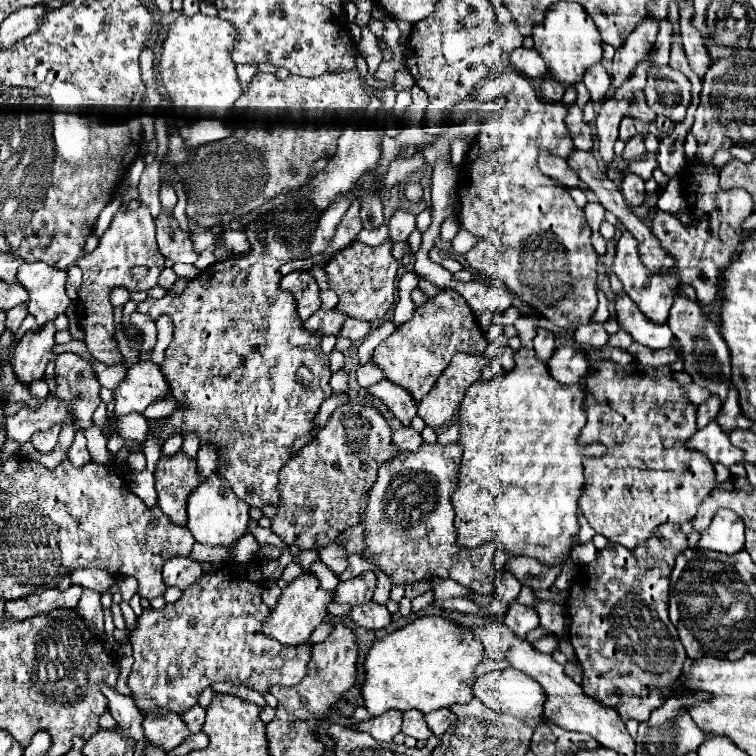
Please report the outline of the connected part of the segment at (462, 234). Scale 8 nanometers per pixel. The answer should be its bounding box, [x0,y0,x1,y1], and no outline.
[452,229,476,254]

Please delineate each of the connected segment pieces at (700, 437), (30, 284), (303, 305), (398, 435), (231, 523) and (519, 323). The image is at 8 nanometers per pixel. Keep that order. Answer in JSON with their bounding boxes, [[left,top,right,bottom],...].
[[687,420,743,468],[17,262,71,328],[281,272,319,320],[391,426,423,452],[187,474,249,548],[513,316,539,350]]

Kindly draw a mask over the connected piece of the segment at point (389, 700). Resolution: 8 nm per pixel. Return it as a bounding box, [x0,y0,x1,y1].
[363,616,483,716]

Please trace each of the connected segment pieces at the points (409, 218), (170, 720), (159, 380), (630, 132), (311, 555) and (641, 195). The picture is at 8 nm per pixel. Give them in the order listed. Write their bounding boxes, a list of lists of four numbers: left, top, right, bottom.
[[387,210,415,242],[143,712,189,752],[113,362,169,414],[619,118,637,142],[295,550,319,570],[621,174,645,207]]

